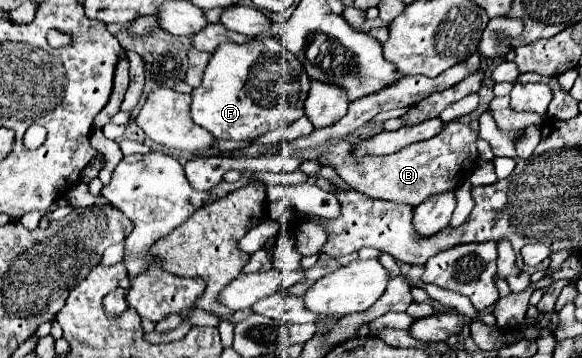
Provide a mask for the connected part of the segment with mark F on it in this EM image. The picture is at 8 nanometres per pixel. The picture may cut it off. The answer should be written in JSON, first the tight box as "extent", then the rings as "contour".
{"extent":[191,35,309,139],"contour":[[[273,35],[253,39],[247,45],[225,43],[213,51],[203,83],[191,93],[191,115],[197,125],[211,131],[217,139],[257,139],[267,131],[287,127],[303,117],[309,83],[303,65]]]}

